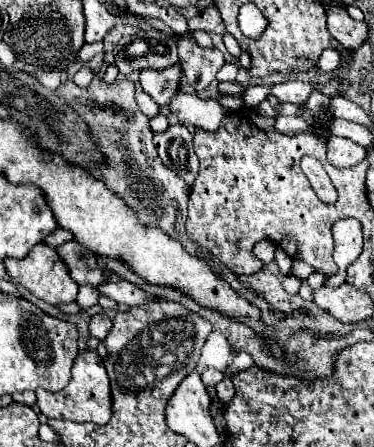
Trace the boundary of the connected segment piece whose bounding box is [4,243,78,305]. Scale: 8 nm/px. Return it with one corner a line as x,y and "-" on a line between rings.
40,243
40,245
32,247
32,251
24,259
12,259
12,257
4,259
4,265
6,265
6,271
10,273
10,277
14,281
18,281
20,285
24,285
38,299
42,299
50,305
76,301
76,295
78,295
76,281
68,275
68,267
64,267
64,261
60,259
58,251
48,247
46,243

